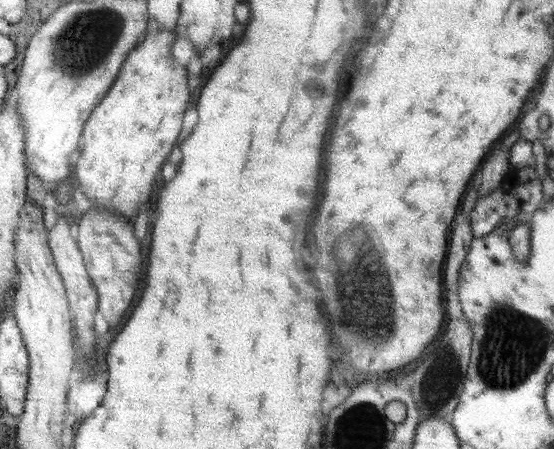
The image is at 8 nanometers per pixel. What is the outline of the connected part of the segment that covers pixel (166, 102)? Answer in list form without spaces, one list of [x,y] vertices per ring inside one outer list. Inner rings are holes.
[[[171,28],[147,34],[131,52],[129,60],[125,60],[121,76],[109,96],[89,118],[81,160],[75,166],[91,208],[99,206],[135,222],[141,204],[149,204],[155,178],[179,140],[191,100],[189,70],[173,56],[177,38],[179,34]]]

